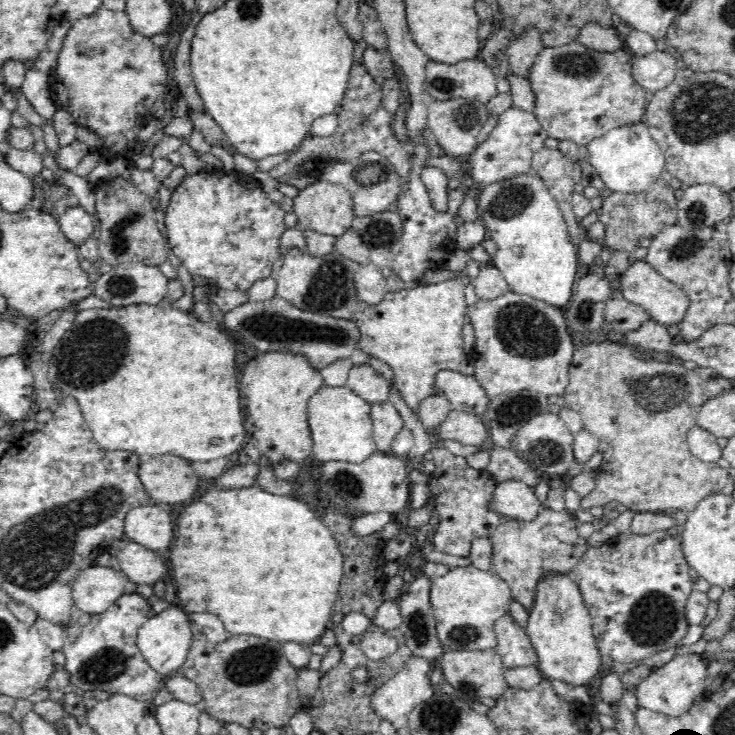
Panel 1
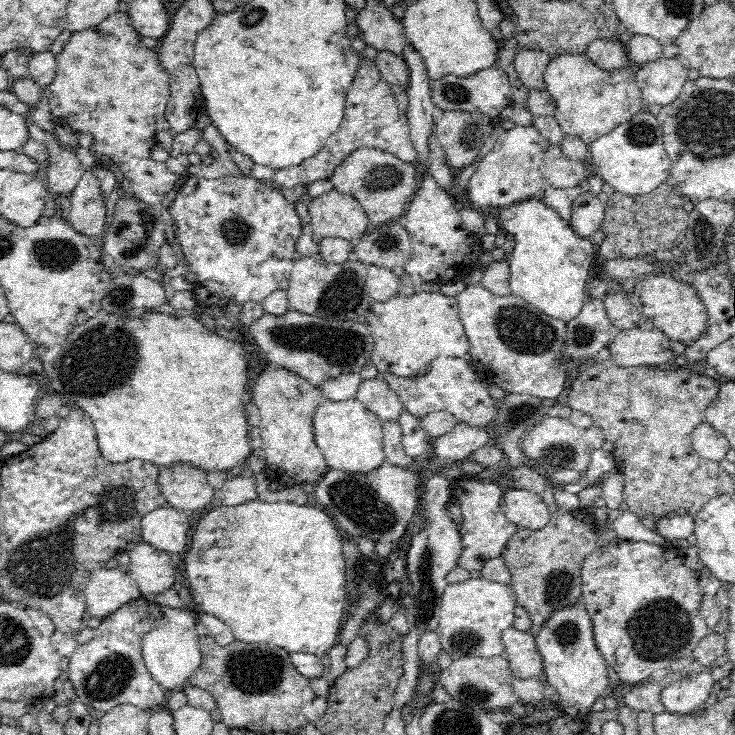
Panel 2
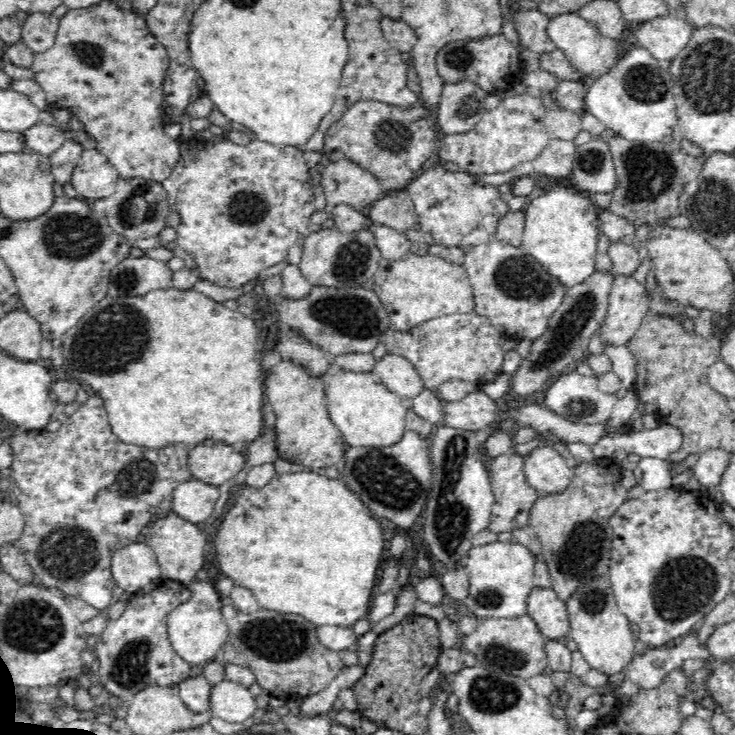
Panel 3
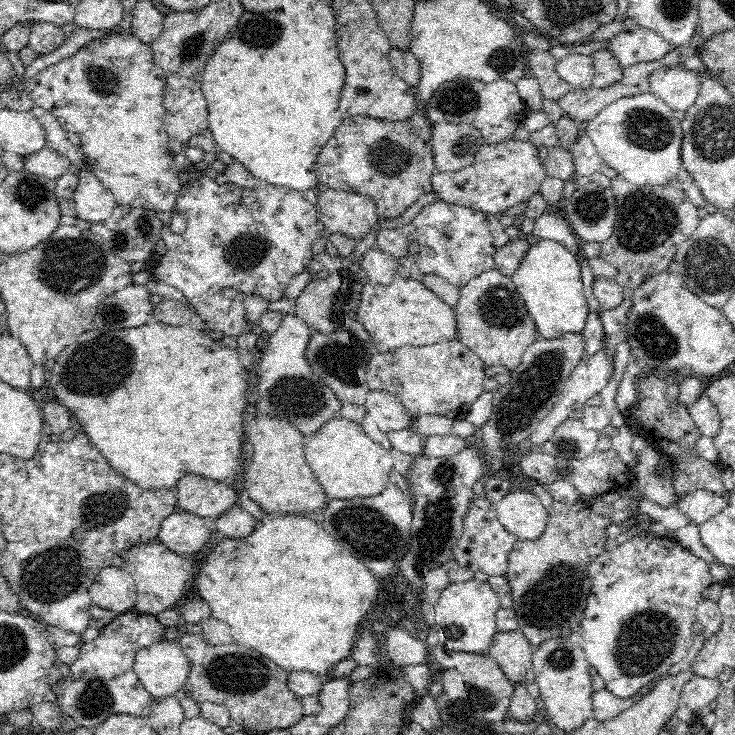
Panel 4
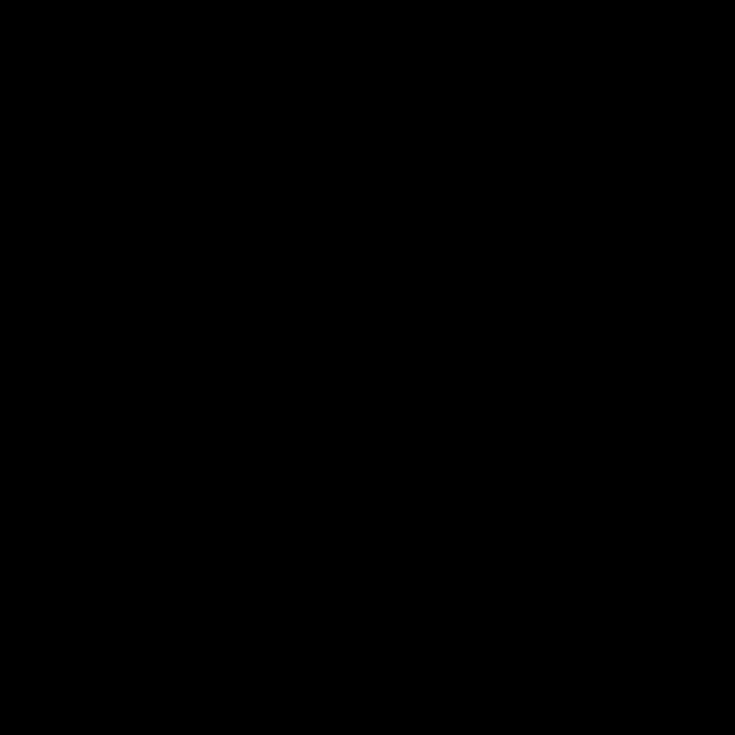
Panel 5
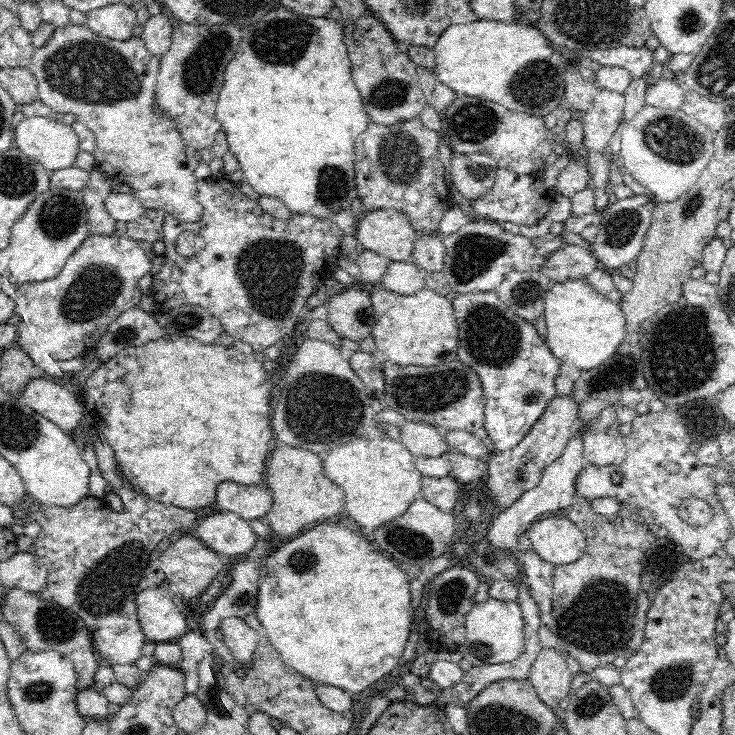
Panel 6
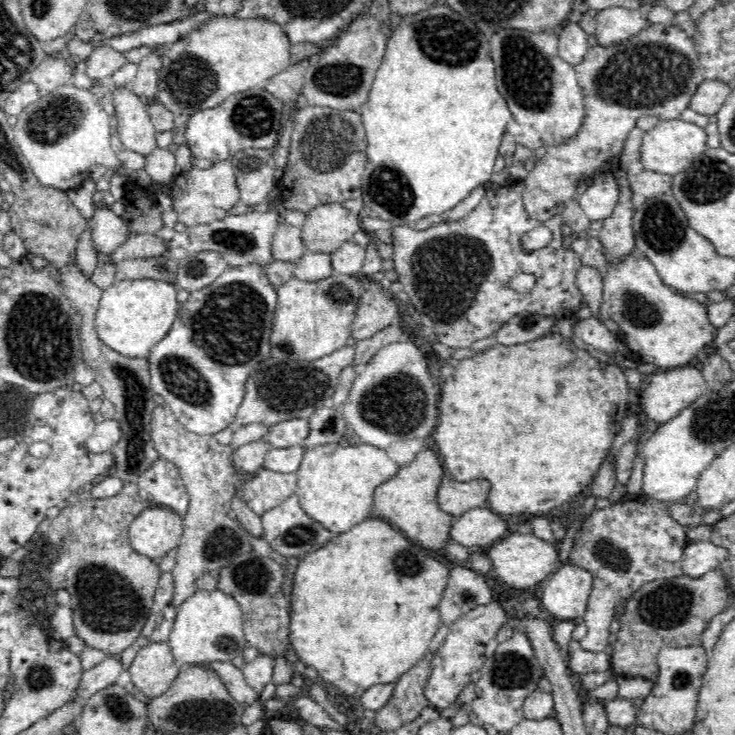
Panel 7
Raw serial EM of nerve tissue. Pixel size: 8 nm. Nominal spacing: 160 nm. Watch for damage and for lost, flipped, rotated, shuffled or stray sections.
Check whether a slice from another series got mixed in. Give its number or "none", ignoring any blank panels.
none

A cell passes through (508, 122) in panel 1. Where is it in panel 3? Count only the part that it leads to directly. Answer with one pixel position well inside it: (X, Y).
(515, 133)

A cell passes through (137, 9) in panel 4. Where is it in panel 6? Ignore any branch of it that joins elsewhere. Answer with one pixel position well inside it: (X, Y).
(156, 32)

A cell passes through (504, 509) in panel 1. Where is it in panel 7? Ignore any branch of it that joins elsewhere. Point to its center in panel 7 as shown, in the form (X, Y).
(155, 533)

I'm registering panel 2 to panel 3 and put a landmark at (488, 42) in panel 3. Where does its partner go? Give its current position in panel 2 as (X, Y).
(497, 88)

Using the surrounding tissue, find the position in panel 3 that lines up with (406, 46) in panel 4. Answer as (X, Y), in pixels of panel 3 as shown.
(408, 22)

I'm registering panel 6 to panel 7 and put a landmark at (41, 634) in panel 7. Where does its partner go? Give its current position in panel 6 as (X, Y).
(676, 656)

